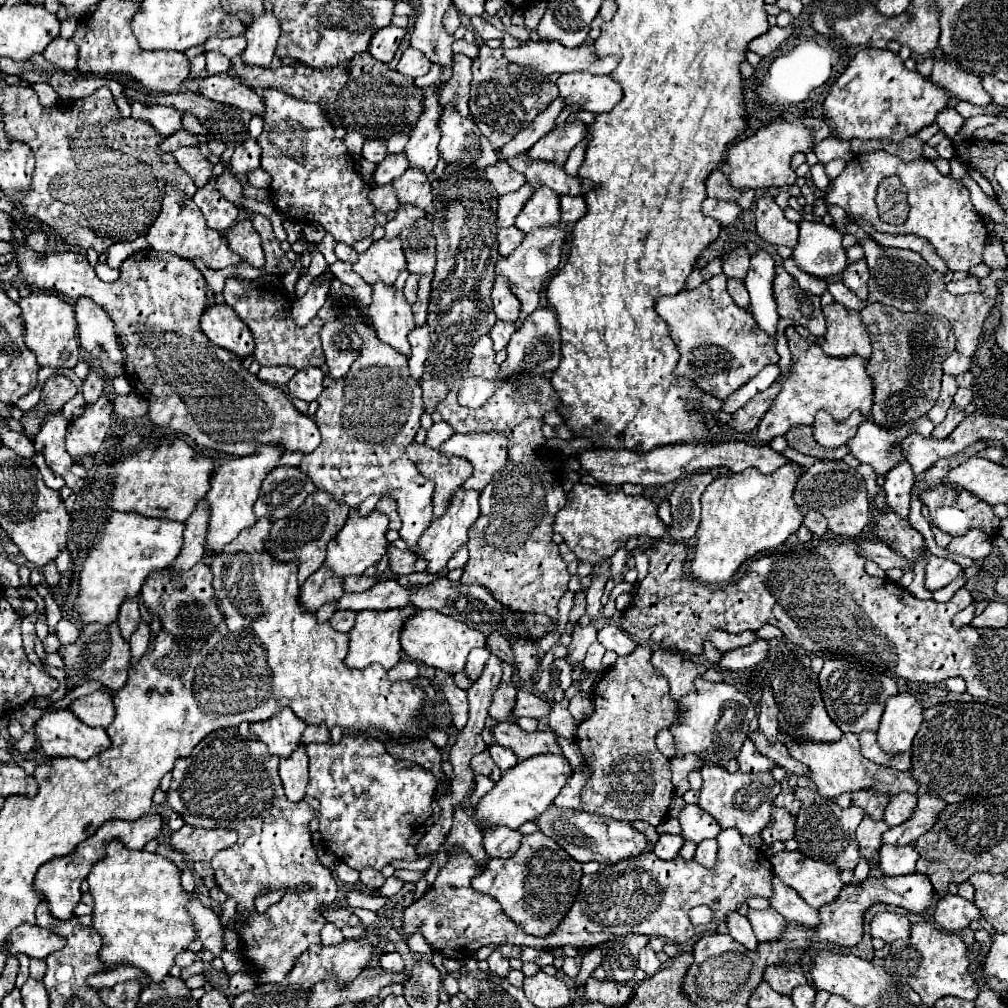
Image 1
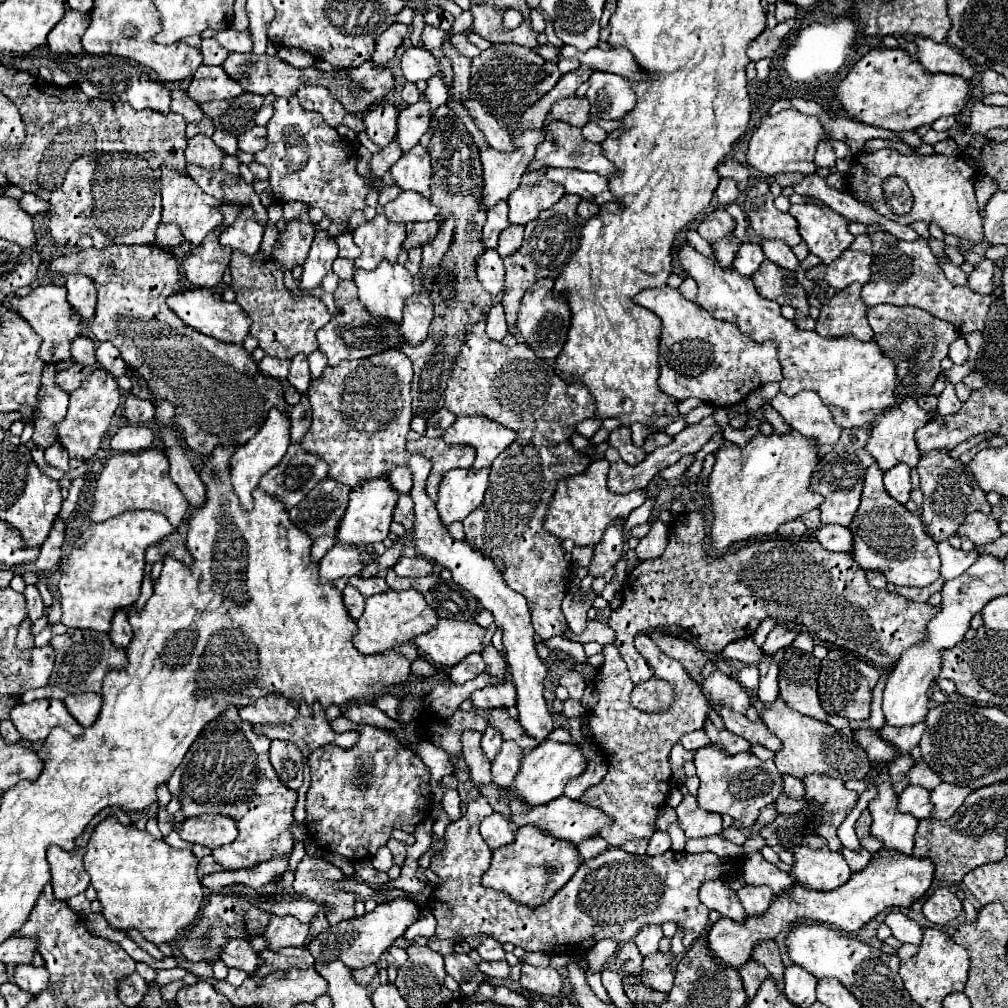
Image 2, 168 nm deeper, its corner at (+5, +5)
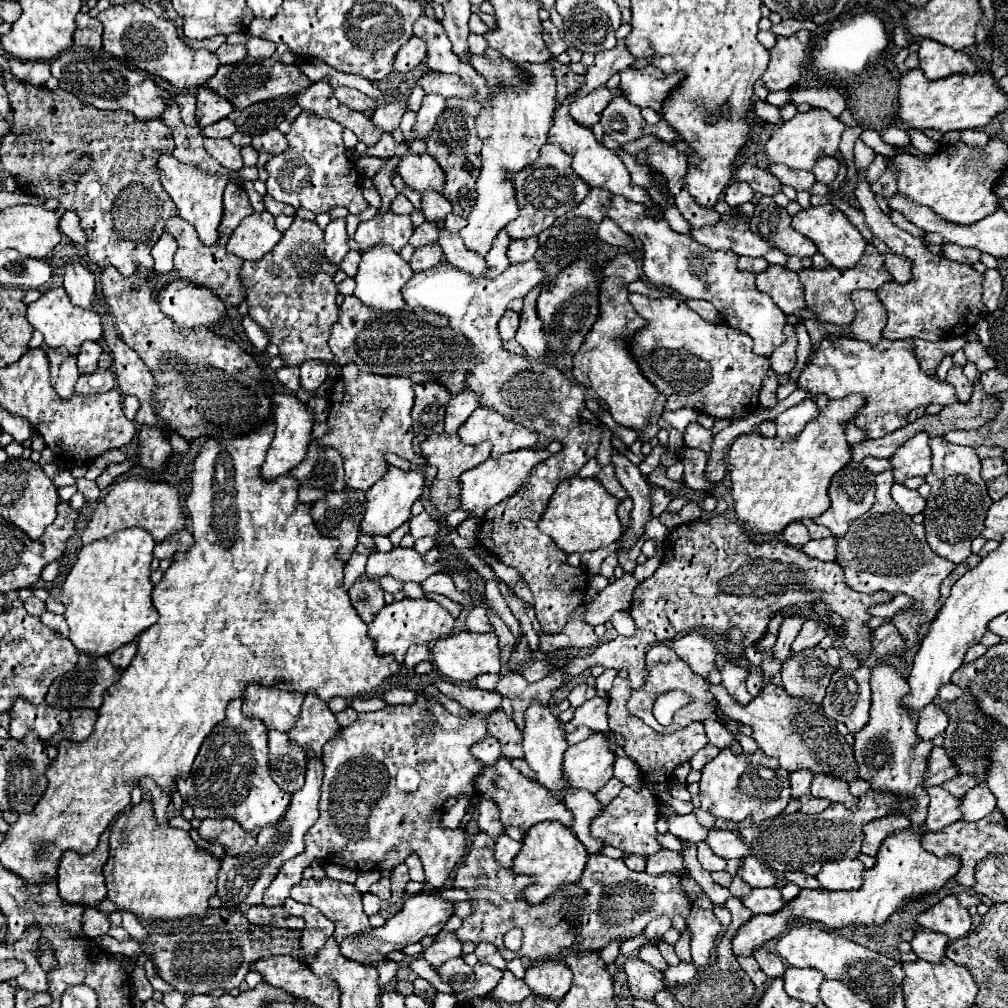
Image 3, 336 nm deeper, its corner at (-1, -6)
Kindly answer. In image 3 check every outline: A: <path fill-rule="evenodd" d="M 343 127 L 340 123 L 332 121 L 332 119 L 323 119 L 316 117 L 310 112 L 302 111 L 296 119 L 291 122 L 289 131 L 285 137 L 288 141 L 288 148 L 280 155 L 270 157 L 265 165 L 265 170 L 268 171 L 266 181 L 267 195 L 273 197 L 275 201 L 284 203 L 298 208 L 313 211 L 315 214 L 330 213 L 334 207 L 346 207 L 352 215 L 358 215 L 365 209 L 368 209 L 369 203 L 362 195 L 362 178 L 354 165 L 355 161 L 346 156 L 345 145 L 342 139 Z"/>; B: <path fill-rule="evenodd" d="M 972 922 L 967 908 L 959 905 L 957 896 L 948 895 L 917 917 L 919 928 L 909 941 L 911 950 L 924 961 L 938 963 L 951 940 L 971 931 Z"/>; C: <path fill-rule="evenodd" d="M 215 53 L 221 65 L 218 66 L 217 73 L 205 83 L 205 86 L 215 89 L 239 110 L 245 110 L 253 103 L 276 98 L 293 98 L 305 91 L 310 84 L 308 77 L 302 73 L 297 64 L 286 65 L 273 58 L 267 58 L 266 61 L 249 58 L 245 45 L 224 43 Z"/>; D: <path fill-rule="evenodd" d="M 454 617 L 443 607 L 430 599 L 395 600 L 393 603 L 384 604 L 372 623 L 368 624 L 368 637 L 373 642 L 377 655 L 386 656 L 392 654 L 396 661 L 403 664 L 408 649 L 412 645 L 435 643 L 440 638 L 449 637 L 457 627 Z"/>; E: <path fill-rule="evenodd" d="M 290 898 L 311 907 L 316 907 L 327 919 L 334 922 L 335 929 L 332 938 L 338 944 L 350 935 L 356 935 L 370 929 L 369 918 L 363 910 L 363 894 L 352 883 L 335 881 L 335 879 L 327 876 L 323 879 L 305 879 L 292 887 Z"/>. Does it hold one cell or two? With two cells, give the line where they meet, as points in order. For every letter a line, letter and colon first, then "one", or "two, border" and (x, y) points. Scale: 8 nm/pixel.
A: one
B: two, border (919, 928), (933, 932), (942, 932), (950, 940)
C: two, border (246, 56), (231, 64), (221, 64)
D: one
E: one

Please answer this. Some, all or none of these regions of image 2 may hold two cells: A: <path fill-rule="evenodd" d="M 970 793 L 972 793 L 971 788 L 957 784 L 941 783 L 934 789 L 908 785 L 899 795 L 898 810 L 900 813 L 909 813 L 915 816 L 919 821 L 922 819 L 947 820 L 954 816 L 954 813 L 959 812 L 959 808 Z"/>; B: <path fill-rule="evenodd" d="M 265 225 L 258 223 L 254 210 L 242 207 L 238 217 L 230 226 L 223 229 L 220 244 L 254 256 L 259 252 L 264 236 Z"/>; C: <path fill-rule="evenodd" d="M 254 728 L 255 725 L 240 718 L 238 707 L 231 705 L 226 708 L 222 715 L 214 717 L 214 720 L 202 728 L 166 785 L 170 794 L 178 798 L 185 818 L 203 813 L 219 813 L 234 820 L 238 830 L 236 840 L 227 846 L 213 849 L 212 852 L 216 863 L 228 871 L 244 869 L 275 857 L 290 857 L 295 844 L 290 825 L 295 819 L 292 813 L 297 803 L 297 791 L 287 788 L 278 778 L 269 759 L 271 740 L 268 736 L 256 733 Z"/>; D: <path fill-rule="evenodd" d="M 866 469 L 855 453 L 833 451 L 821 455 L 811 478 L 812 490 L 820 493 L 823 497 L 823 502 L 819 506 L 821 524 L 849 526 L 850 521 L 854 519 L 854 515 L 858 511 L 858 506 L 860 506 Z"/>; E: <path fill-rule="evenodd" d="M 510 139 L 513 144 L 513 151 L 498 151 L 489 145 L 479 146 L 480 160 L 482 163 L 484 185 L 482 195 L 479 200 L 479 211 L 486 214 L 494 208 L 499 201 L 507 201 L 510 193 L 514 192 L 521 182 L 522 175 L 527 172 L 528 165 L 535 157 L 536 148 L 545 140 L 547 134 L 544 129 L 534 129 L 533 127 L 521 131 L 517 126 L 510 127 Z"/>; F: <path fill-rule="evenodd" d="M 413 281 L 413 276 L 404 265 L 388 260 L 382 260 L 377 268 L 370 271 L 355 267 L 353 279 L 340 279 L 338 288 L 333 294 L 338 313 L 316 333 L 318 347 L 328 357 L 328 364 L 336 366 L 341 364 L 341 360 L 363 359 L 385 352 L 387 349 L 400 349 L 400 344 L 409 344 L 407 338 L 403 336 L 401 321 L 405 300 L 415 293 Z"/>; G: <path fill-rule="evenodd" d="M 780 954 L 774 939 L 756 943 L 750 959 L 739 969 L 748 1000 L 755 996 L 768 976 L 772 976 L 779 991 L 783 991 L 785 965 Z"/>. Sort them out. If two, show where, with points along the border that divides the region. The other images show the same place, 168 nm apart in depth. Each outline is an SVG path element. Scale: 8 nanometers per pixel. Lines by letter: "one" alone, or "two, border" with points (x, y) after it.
A: two, border (931, 789), (929, 795), (933, 808), (931, 818)
B: one
C: one
D: one
E: one
F: two, border (353, 279), (357, 298), (372, 314), (400, 323)
G: two, border (751, 956), (765, 968), (769, 975)

